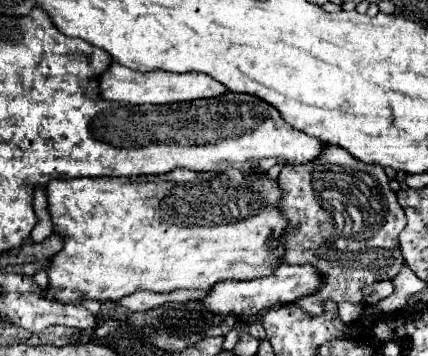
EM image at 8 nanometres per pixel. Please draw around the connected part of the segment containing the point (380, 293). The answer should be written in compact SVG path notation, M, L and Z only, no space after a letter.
M381 281L371 286L365 286L363 292L366 297L366 305L373 305L388 297L393 292L393 289L391 281Z

